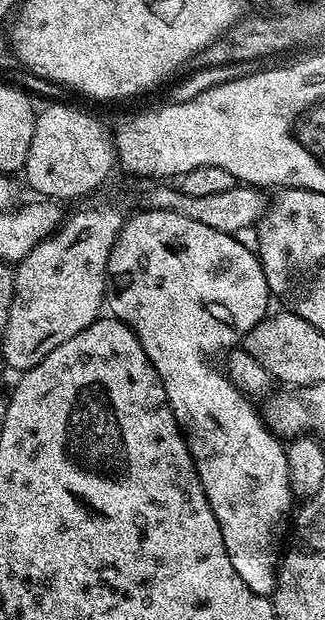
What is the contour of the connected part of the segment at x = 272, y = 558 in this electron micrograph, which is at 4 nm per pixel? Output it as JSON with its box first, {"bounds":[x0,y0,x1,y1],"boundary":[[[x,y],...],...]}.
{"bounds":[105,208,292,597],"boundary":[[[147,208],[145,212],[136,214],[131,221],[129,218],[118,232],[118,238],[112,247],[106,268],[105,304],[108,306],[109,312],[119,321],[126,322],[130,330],[140,339],[140,347],[144,347],[144,355],[148,355],[151,367],[156,371],[156,375],[160,375],[160,379],[164,383],[164,391],[168,395],[172,415],[177,419],[179,427],[182,428],[186,445],[194,457],[194,466],[200,475],[204,495],[212,507],[212,515],[216,515],[216,523],[220,523],[220,535],[224,535],[226,554],[228,559],[232,559],[232,567],[236,567],[236,575],[240,575],[240,579],[244,579],[244,583],[248,583],[248,587],[252,587],[254,593],[260,594],[261,597],[270,597],[278,585],[280,554],[283,552],[284,538],[288,533],[286,512],[290,509],[290,501],[292,502],[290,484],[288,483],[288,459],[283,442],[278,442],[281,440],[266,426],[265,421],[262,420],[261,412],[255,406],[253,409],[249,405],[251,402],[244,399],[243,393],[226,378],[225,372],[221,368],[182,369],[182,361],[186,365],[198,365],[205,359],[206,353],[220,352],[219,354],[221,354],[223,351],[235,348],[240,339],[245,338],[246,333],[252,331],[252,327],[256,327],[256,323],[260,323],[262,318],[267,316],[268,310],[271,308],[269,305],[270,301],[272,302],[272,294],[262,270],[262,263],[258,259],[257,252],[238,242],[235,234],[216,231],[212,227],[204,227],[204,223],[196,223],[196,219],[188,219],[184,215],[172,211]]]}

